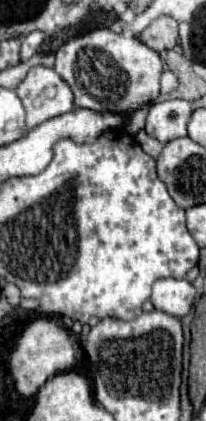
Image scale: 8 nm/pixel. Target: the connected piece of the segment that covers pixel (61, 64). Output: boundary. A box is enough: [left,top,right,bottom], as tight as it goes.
[54,28,162,114]

